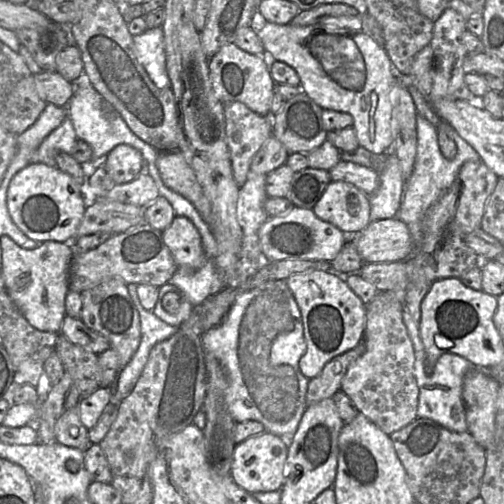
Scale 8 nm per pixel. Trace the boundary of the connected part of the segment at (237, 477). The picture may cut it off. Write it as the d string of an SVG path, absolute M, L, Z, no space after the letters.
M264 431L236 444L233 453L231 476L235 483L248 493L280 491L285 481L287 443L279 436Z

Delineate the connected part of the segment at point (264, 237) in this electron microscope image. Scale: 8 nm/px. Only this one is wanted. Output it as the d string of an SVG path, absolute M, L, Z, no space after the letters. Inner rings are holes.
M292 206L283 215L269 217L258 232L263 261L309 260L331 262L344 246L344 234L333 224L318 218L312 209Z

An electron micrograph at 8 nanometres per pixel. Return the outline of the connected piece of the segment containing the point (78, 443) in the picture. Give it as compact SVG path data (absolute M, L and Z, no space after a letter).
M78 406L67 410L54 427L56 442L82 451L86 451L91 445L88 432L80 421Z

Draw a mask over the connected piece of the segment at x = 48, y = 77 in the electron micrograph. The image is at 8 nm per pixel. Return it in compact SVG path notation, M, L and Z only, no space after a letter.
M57 71L34 74L39 96L48 104L67 107L74 94L74 83L66 80Z

